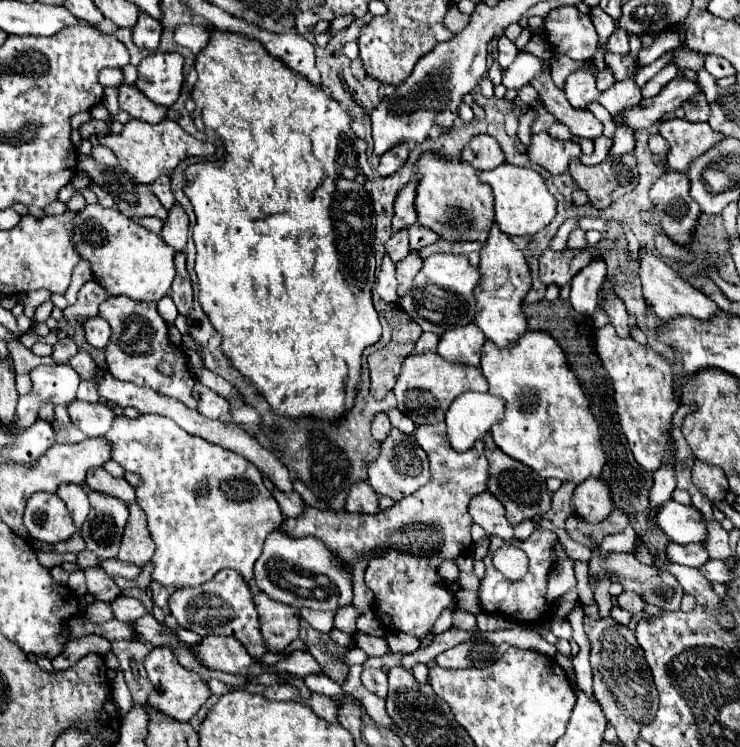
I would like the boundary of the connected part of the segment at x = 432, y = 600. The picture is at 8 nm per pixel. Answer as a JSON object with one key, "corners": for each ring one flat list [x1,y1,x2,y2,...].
{"corners":[[443,421,417,427,415,441,427,453,431,463,431,481,425,487,375,515,347,511,333,513,305,507,301,517,287,517,283,529,293,537,321,539,329,549,335,549,347,565,355,565,363,553,381,545,385,555,369,559,365,569,365,583,375,593,375,613,387,629,397,629,421,639,431,631,441,611,455,605,453,595,437,575,437,565,471,549,473,541,469,527,473,521,467,505,473,495,487,489,487,457,483,441,477,441,465,453,455,453,447,441]]}

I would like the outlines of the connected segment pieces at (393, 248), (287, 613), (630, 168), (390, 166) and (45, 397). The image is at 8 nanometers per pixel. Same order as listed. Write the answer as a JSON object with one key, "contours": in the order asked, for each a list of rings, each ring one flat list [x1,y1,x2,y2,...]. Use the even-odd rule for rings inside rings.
{"contours":[[[403,229,403,231,395,233,395,235,385,243,385,249,387,249,387,255,389,255,395,263,397,263,399,259,407,257,407,251,411,251,411,249,409,249,409,237,407,237,407,231]],[[257,593,253,601,259,611,265,645,271,651,287,649,287,645,299,637,299,609,279,605,265,593]],[[633,155,607,157,593,167,585,167,581,161,571,161,569,173,597,211,605,211,619,197,633,191,639,181]],[[407,143,395,145,395,149,389,149,387,153,383,153,381,163,379,163,379,167,377,167,377,173,383,175,383,177,393,175,393,173,407,161,407,155,409,155]],[[39,365,29,375,31,391,25,397,19,397,17,403,17,423,21,427,31,427,39,417,41,405,45,403,71,403,81,381,69,365]]]}

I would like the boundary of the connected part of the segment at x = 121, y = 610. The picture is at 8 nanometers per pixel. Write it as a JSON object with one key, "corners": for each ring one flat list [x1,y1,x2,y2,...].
{"corners":[[125,595,117,597,111,603,111,609,113,609,115,619,119,619,119,621,135,621,147,613,147,607,143,601,133,599,133,597,125,597]]}

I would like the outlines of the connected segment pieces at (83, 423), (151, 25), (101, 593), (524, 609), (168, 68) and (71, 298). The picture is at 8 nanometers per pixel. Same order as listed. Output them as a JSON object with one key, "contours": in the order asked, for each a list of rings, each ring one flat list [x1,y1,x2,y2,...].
{"contours":[[[74,400,67,413,71,417,71,423,81,429,87,437,89,435,103,435,107,429,111,429,111,423,117,419,115,411,107,405,97,402,95,404]],[[141,13,137,19,137,25,133,27,133,43,139,49,151,49,153,51,159,45,159,31,161,31,159,21]],[[87,569,85,577,87,577,87,593,91,593,99,601,111,603,121,593,121,589,107,573,103,573,103,569]],[[543,527,535,529,531,533,529,539,525,541,517,541,513,539,513,545,523,549,529,557,529,571,523,579,511,583,507,581,495,567,493,567,493,551,497,551,499,547,505,545,503,539,499,537,491,537,491,545,489,545,489,553,483,557,483,563,485,563,485,577,481,579,481,585,479,585,479,601,481,601,481,607,485,613,503,613,503,615,509,615,513,619,517,619,521,625,531,625,543,617,547,617,549,609,547,609,547,599,545,599,545,593,547,593,547,575,549,575,549,569,551,569,551,547,553,543,557,541,557,535,553,531,547,531]],[[153,53,145,57,139,67,135,87,155,105,171,107,183,83,183,57,179,53]],[[81,259,73,270,71,283,64,294,69,305,75,303,79,289,84,283,91,279,92,275,89,262,85,261,85,259]]]}

